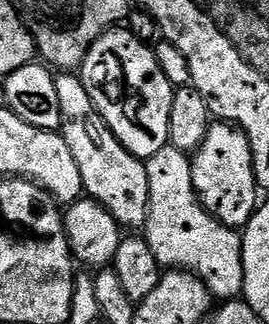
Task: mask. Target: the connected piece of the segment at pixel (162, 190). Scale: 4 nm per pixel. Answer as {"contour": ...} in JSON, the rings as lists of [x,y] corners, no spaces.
{"contour":[[[167,144],[157,155],[146,158],[149,175],[149,211],[145,240],[159,266],[171,271],[194,273],[205,283],[212,298],[226,303],[243,296],[243,238],[236,230],[210,217],[195,194],[191,157]]]}

